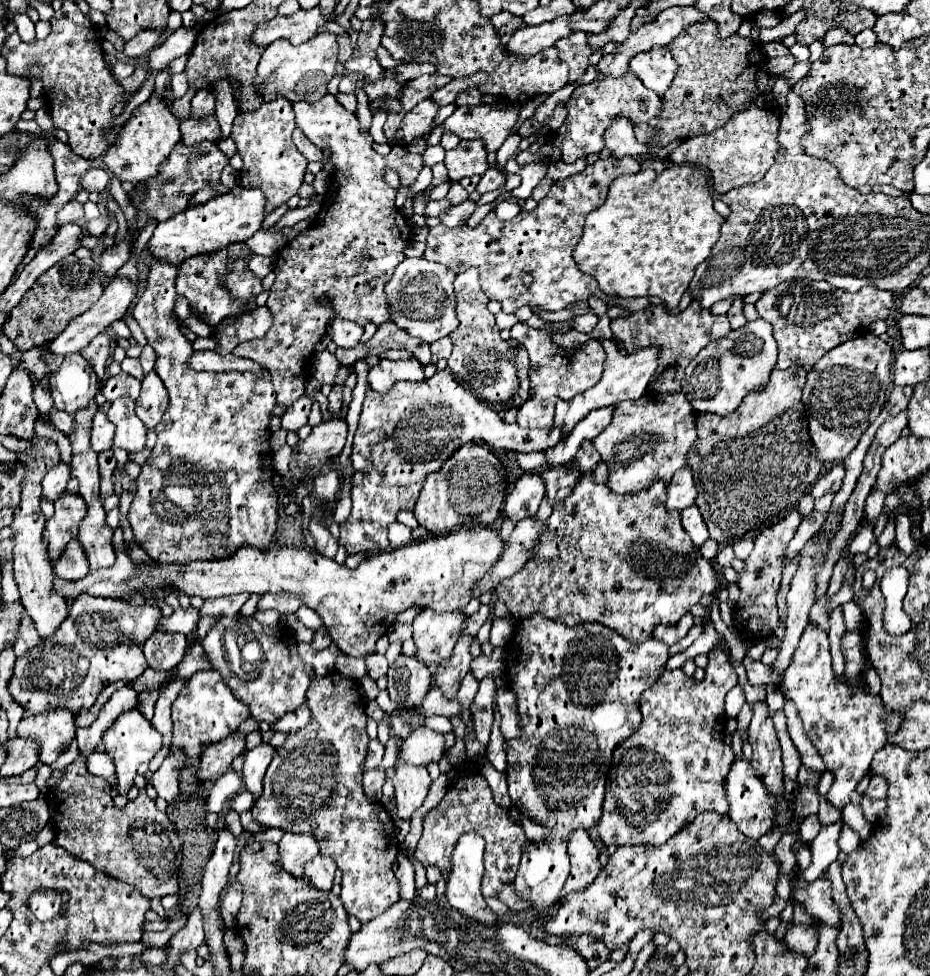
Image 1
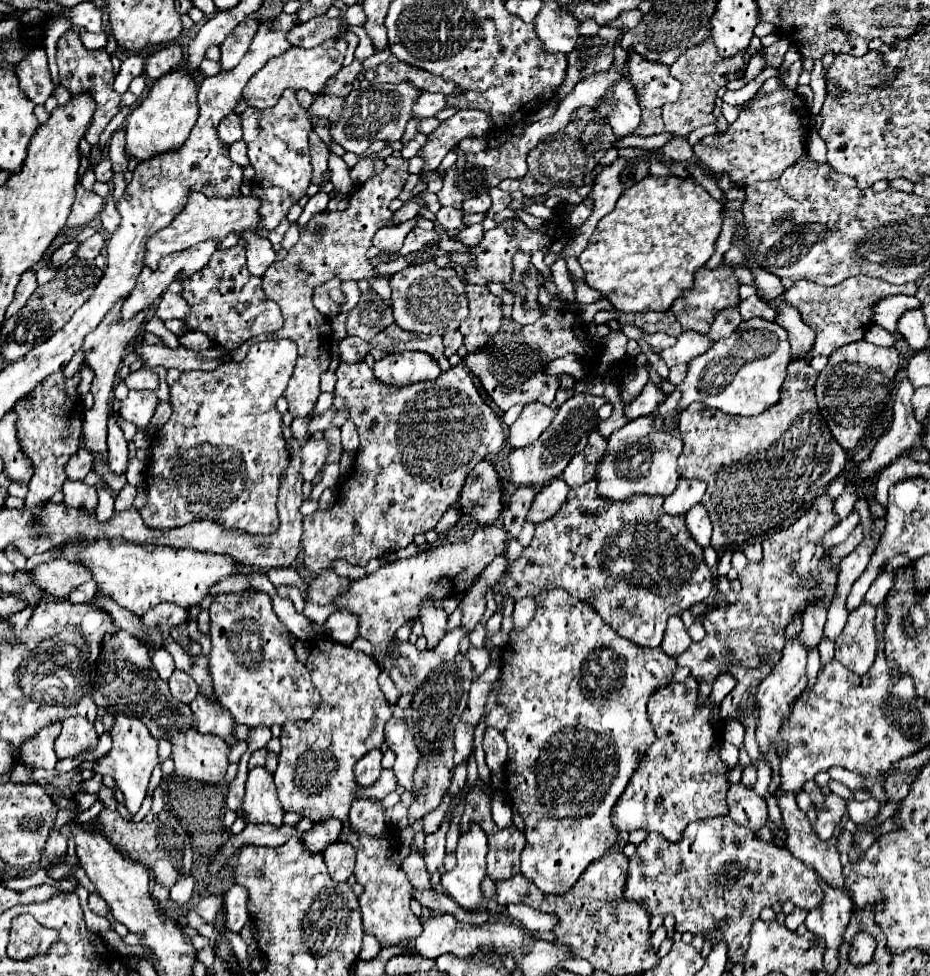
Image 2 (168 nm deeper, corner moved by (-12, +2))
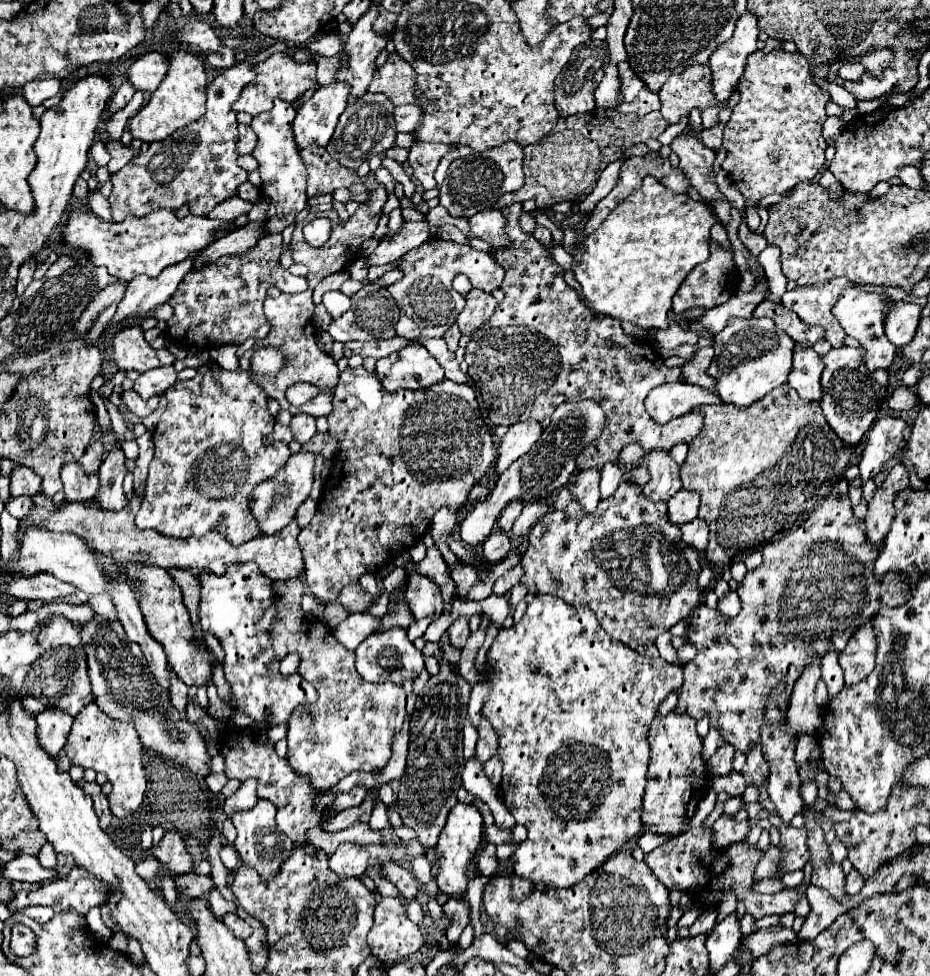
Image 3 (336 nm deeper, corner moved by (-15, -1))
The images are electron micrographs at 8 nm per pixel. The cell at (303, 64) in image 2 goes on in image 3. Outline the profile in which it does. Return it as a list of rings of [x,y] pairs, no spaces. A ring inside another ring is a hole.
[[[273,54],[273,56],[269,56],[267,60],[255,64],[255,74],[257,74],[255,80],[249,82],[249,84],[243,88],[239,100],[233,104],[231,110],[235,110],[235,112],[247,112],[247,114],[255,116],[255,114],[259,114],[259,112],[271,110],[275,98],[281,98],[281,100],[285,100],[285,102],[293,102],[295,98],[305,96],[307,90],[309,90],[311,84],[313,84],[313,78],[315,78],[315,74],[317,74],[317,66],[315,66],[313,62],[295,64],[295,60],[289,58],[289,56],[285,56],[285,54]]]

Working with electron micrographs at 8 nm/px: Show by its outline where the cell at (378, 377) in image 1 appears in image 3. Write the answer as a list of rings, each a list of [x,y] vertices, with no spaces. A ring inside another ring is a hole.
[[[411,342],[411,346],[377,360],[375,374],[387,392],[399,388],[427,388],[445,380],[439,362],[435,362],[435,358],[431,358],[427,348],[419,346],[419,342]]]

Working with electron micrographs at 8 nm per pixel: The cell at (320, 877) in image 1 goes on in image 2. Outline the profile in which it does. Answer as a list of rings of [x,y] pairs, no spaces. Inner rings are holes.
[[[332,843],[324,851],[324,861],[330,877],[338,883],[344,883],[354,871],[354,847],[348,843]]]

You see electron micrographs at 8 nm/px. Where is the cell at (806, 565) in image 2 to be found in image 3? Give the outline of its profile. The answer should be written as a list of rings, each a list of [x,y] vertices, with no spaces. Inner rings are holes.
[[[839,480],[815,512],[791,534],[781,536],[763,546],[763,564],[757,570],[749,570],[739,584],[741,612],[727,620],[717,610],[709,610],[699,604],[691,616],[687,630],[687,642],[697,648],[697,656],[683,668],[683,686],[679,690],[677,708],[679,714],[691,714],[695,720],[707,716],[711,728],[717,728],[721,736],[745,752],[747,762],[741,770],[747,786],[761,788],[767,778],[767,760],[763,758],[763,746],[759,746],[759,726],[763,726],[763,714],[767,710],[767,694],[783,682],[783,706],[789,706],[791,690],[801,676],[809,660],[837,652],[845,648],[851,634],[863,622],[871,620],[883,606],[901,606],[911,598],[909,576],[887,574],[887,578],[873,580],[873,564],[879,556],[879,544],[871,544],[865,536],[865,524],[853,516],[847,482]]]

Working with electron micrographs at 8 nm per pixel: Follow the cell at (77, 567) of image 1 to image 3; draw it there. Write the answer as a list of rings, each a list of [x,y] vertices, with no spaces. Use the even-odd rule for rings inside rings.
[[[35,574],[29,578],[13,578],[5,584],[5,594],[21,600],[45,600],[53,602],[57,598],[73,594],[75,588],[67,582],[57,580],[51,574]]]

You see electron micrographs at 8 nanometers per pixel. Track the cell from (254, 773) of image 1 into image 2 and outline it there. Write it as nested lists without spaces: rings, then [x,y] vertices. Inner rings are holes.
[[[266,765],[254,767],[248,771],[246,795],[244,795],[244,819],[246,823],[272,823],[282,825],[284,809],[276,799],[274,775],[266,769]]]

